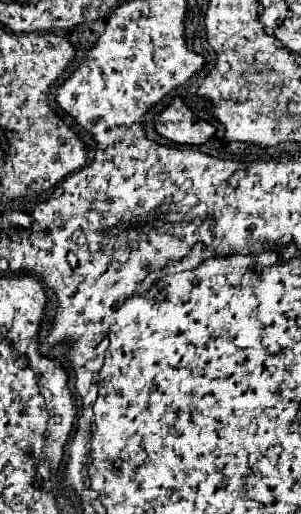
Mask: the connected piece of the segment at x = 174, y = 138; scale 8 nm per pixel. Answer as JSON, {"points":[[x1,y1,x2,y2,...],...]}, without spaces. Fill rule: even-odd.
{"points":[[173,98,153,118,153,126,161,138,187,146,205,144,215,134,215,126,205,120,199,120,179,98]]}

